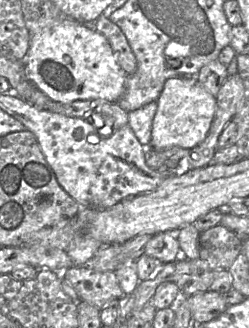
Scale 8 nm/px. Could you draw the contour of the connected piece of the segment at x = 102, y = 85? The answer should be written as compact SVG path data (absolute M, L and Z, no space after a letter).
M74 19L52 23L33 34L22 62L28 80L55 102L102 99L116 103L125 91L127 74L108 40Z

